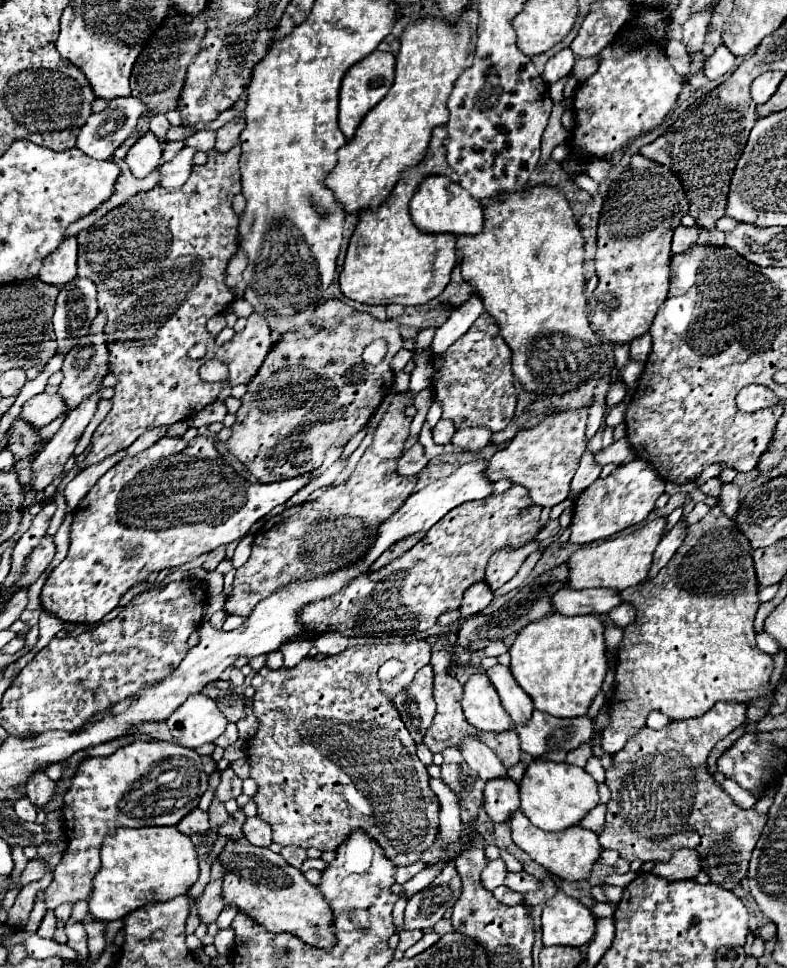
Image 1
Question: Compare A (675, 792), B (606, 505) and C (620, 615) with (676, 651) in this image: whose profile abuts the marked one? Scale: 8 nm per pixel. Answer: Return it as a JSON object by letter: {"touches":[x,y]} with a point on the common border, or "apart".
{"A":{"touches":[709,710]},"B":"apart","C":{"touches":[635,613]}}

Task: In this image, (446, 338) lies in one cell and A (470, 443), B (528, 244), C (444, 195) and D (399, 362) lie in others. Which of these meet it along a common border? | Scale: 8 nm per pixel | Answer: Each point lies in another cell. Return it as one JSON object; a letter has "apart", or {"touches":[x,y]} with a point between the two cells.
{"A":"apart","B":{"touches":[480,300]},"C":"apart","D":"apart"}

